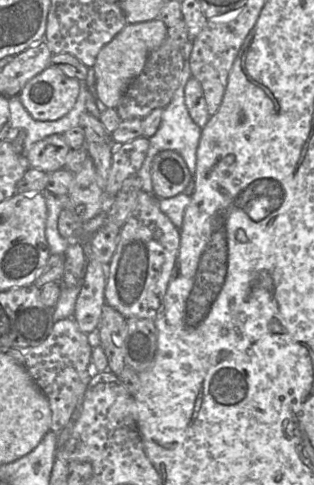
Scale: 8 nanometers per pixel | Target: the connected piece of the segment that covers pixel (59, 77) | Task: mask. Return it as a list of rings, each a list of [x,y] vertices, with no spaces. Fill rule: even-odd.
[[[53,66],[31,78],[18,95],[28,113],[38,121],[55,121],[75,105],[80,81]]]

